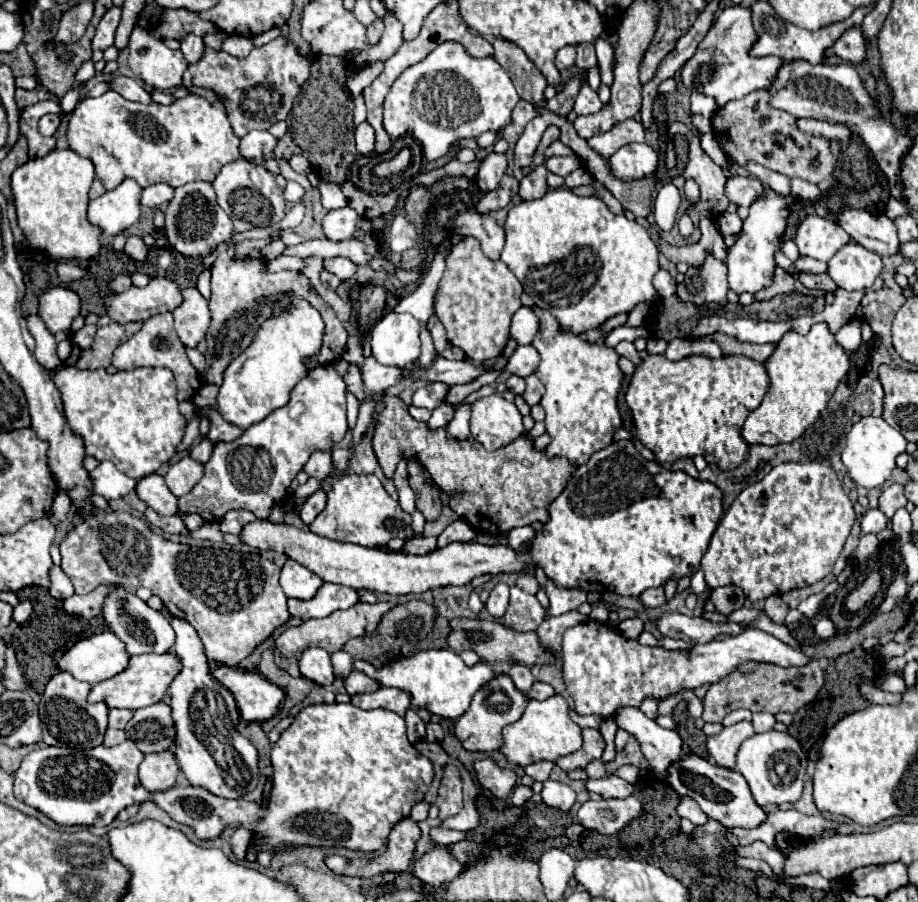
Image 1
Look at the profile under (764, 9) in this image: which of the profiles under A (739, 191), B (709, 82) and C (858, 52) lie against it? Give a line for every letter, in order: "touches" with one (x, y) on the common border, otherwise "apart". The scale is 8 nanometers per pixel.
A: apart
B: touches (757, 39)
C: touches (840, 36)

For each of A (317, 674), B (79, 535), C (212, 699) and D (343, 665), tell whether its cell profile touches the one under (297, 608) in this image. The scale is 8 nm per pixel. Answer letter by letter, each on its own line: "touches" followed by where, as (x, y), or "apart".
A: apart
B: touches (288, 608)
C: apart
D: apart

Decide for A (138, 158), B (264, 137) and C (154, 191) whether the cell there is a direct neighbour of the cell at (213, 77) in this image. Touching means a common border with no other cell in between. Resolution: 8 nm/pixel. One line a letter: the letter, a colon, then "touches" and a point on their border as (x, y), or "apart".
A: touches (228, 118)
B: touches (254, 129)
C: apart

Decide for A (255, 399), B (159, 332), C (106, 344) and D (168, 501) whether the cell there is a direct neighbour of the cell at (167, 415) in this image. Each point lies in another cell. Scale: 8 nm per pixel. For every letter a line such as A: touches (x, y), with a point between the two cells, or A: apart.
A: apart
B: touches (158, 367)
C: touches (88, 369)
D: touches (147, 475)

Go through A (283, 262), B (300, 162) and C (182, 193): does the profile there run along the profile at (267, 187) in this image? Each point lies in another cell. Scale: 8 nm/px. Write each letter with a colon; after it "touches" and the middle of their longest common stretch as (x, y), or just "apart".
A: apart
B: apart
C: touches (221, 207)

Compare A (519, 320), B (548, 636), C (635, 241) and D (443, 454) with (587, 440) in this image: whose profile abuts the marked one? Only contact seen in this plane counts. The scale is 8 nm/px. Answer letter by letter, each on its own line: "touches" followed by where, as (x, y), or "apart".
A: touches (538, 328)
B: apart
C: touches (557, 320)
D: touches (560, 456)

